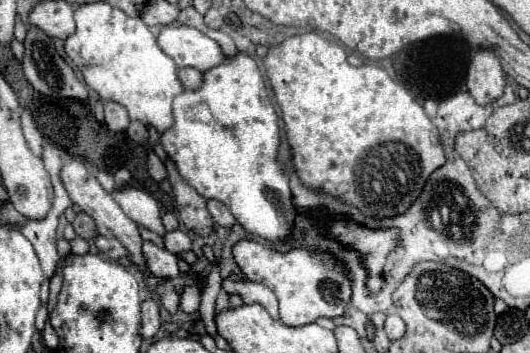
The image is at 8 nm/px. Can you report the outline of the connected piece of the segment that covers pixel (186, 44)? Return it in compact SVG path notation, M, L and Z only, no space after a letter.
M165 25L157 37L159 47L177 63L177 67L193 67L207 71L223 61L221 47L201 31L185 25Z

